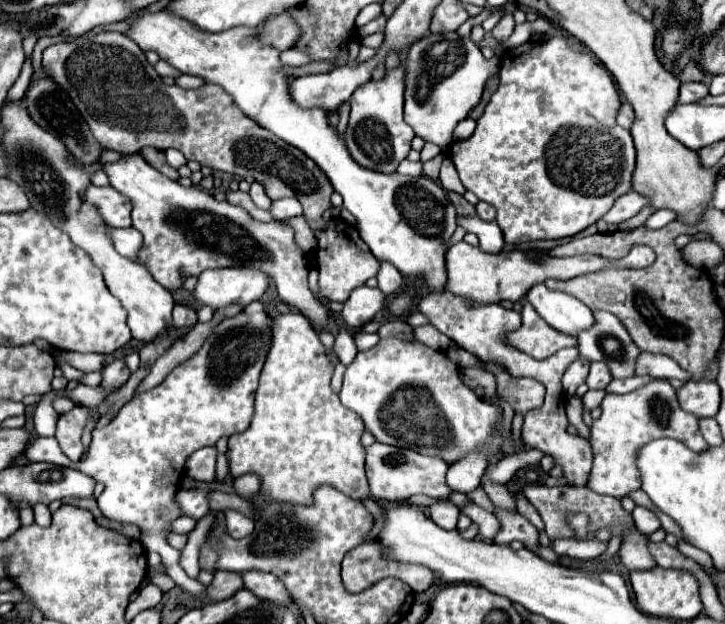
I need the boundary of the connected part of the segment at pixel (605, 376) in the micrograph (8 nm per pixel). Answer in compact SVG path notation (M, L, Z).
M591 362L591 370L589 370L589 376L587 376L589 388L603 390L611 380L613 380L613 376L609 374L609 368L605 366L605 362Z

